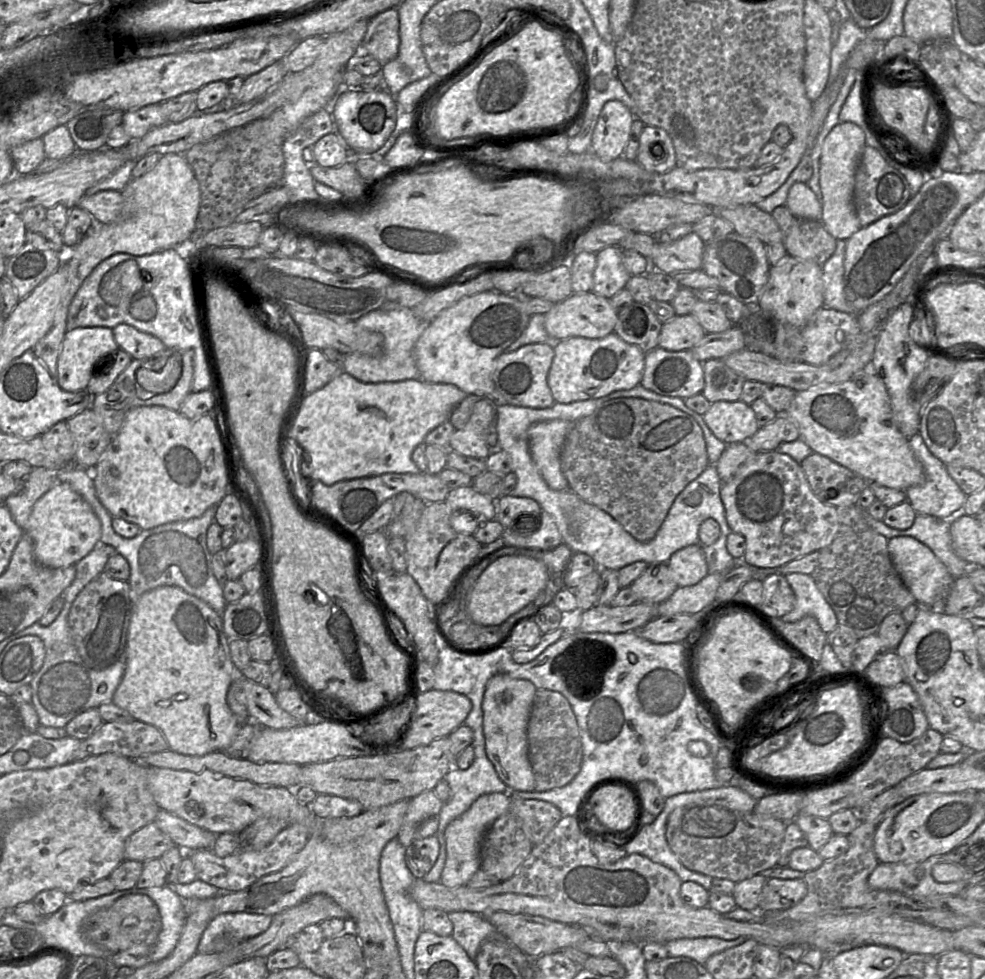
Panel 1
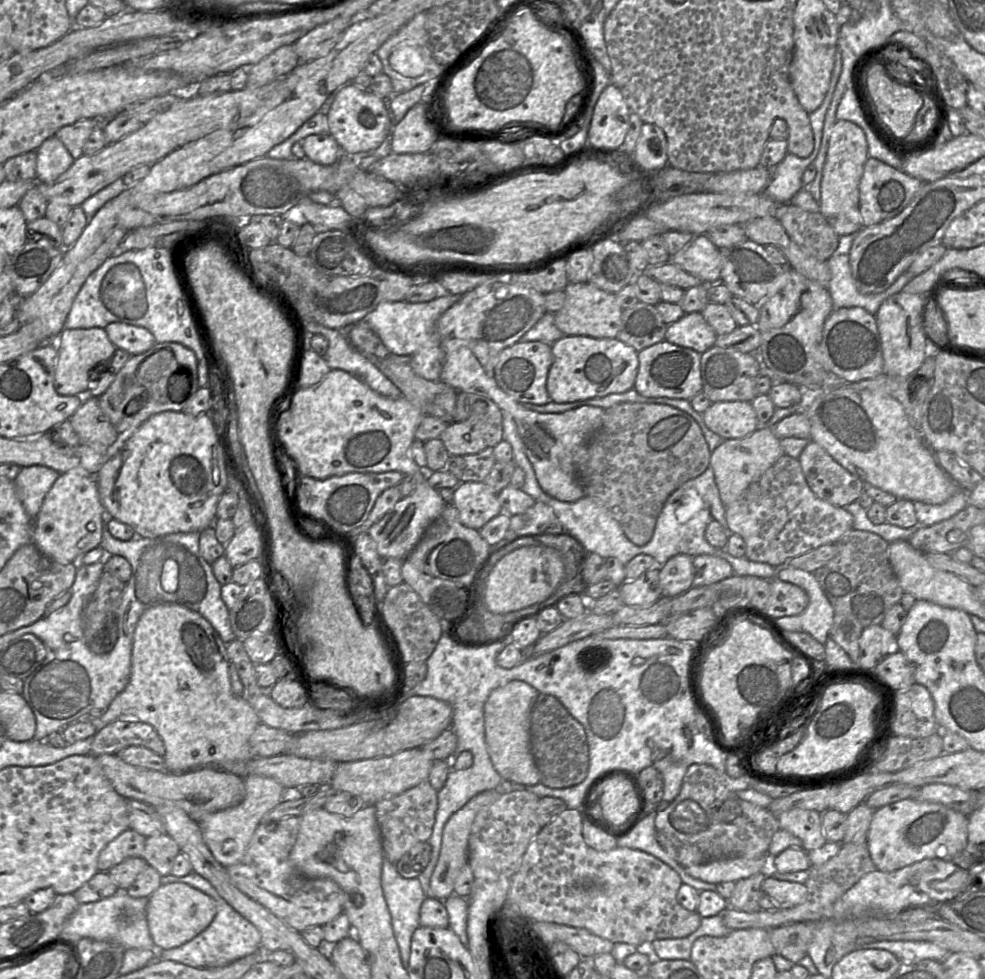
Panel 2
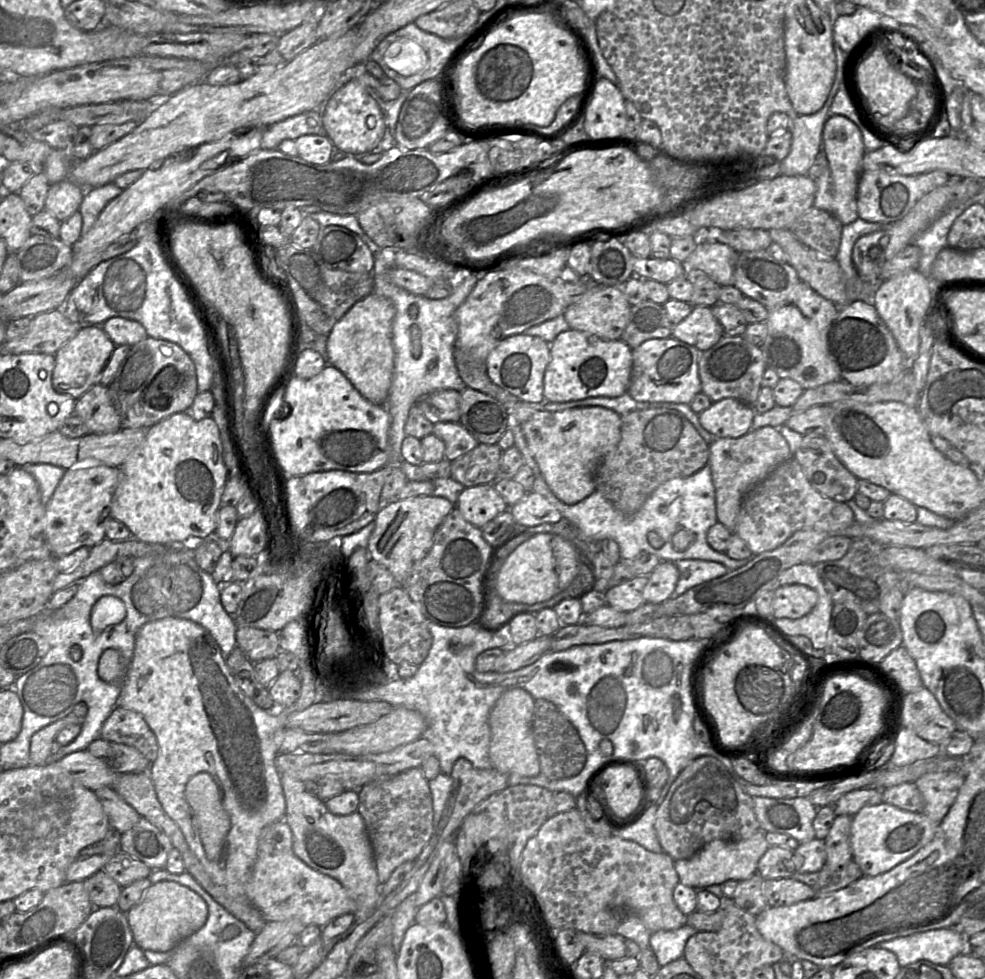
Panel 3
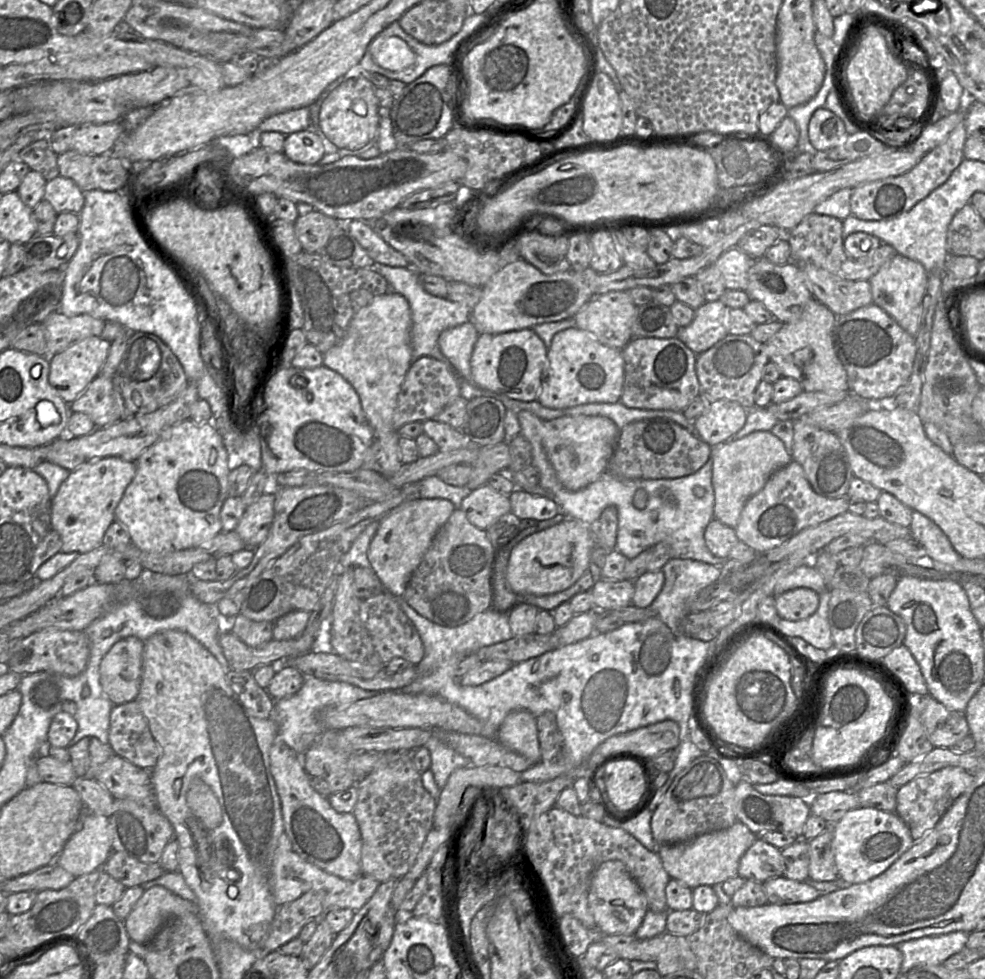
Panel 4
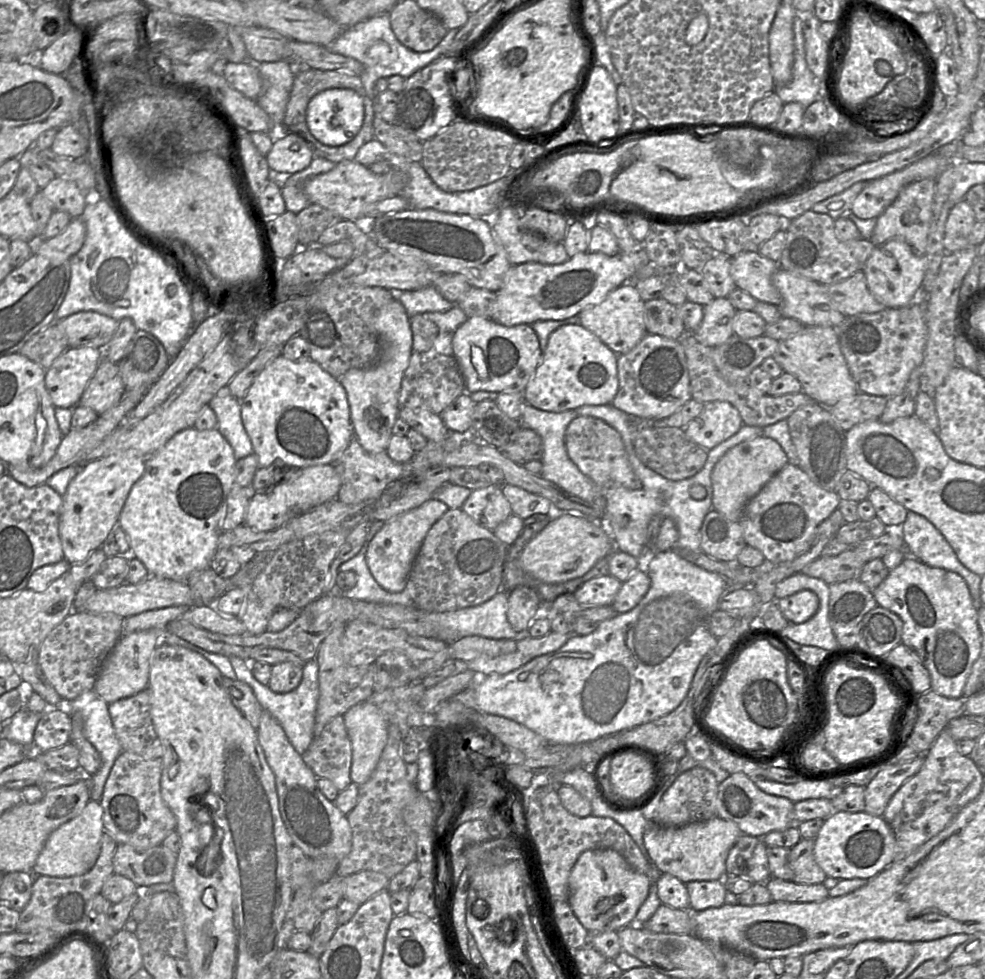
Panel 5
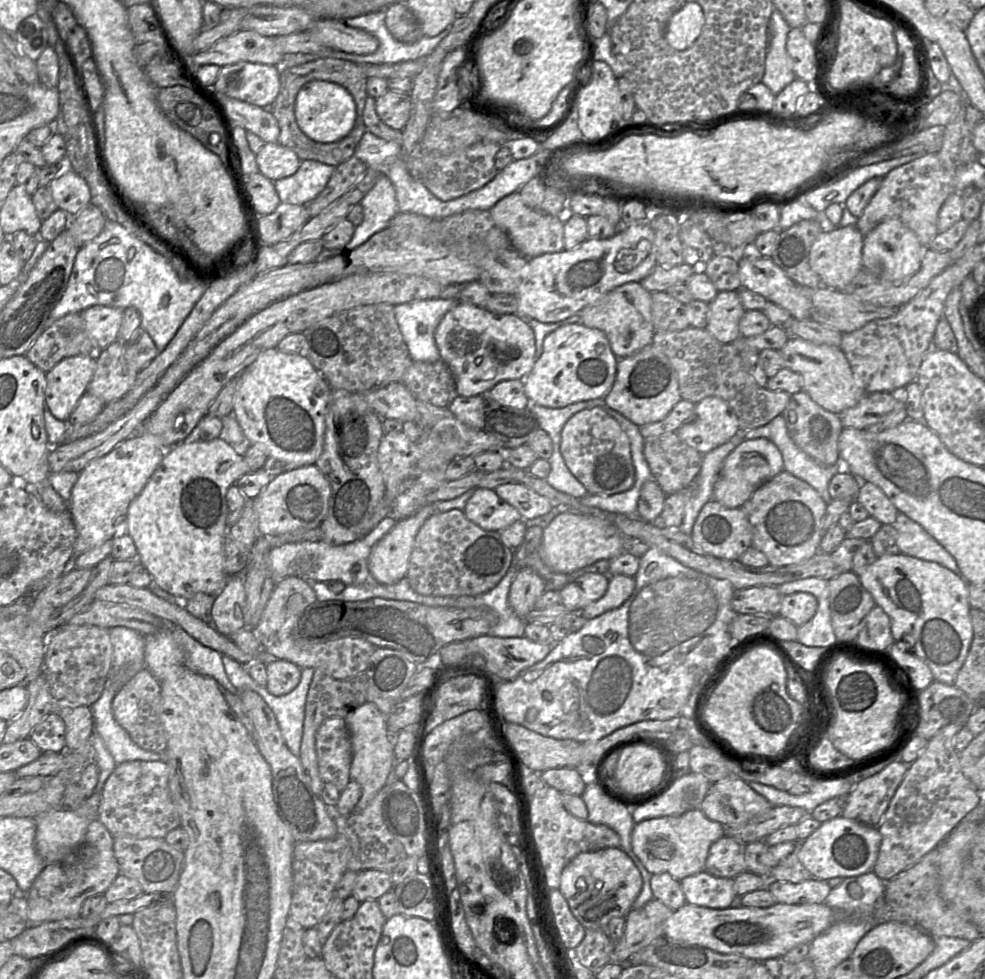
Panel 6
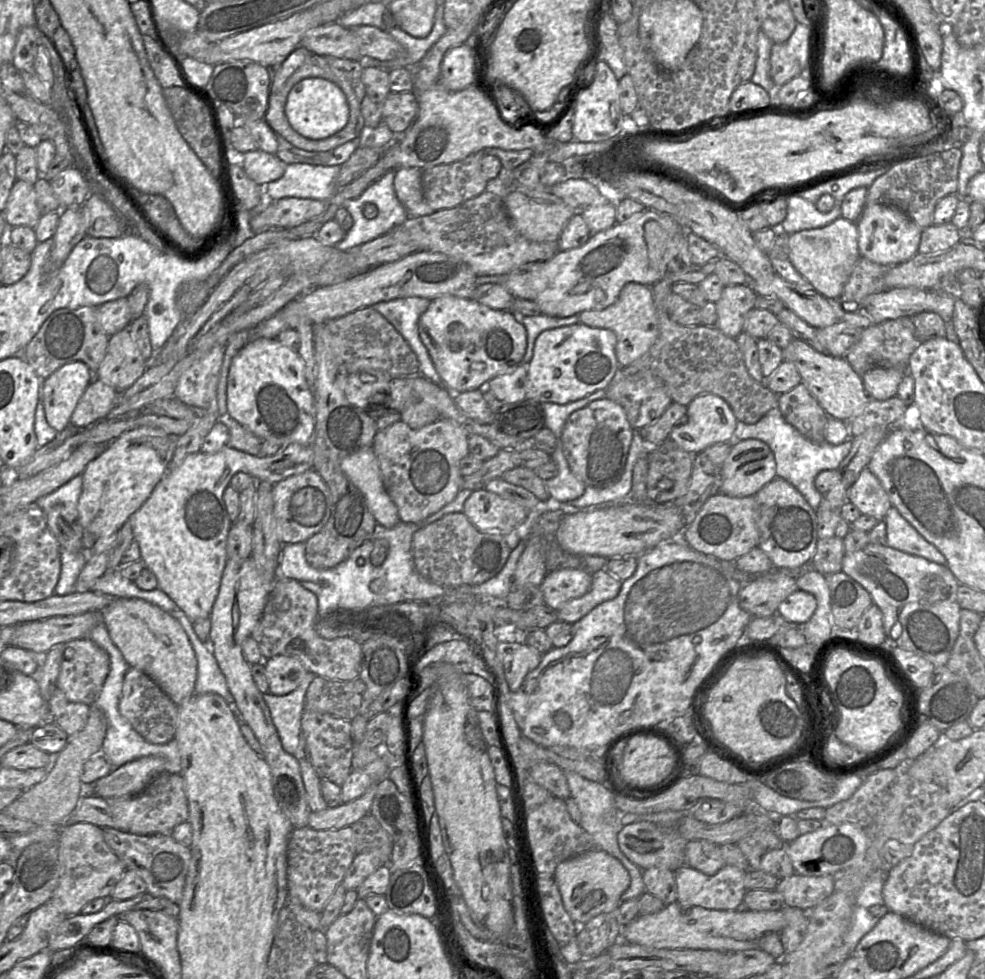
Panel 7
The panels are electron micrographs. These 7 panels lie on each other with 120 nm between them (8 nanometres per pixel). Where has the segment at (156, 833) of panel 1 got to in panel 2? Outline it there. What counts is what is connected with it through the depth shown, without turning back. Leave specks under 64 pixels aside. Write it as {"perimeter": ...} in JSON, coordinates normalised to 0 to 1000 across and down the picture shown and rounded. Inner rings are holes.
{"perimeter":[[[129,847],[111,860],[99,875],[99,889],[110,891],[112,887],[132,875],[144,875],[148,855]]]}

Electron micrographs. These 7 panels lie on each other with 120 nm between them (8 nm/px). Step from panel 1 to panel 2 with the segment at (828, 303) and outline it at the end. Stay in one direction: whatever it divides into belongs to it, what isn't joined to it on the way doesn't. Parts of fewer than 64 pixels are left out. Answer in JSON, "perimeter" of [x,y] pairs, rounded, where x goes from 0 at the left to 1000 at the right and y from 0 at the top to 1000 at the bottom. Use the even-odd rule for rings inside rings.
{"perimeter":[[[871,238],[852,241],[850,253],[840,265],[844,280],[840,295],[845,304],[846,316],[874,314],[888,322],[901,304],[916,297],[917,293],[929,282],[920,277],[898,297],[889,300],[874,300],[867,289],[862,268],[864,250]]]}

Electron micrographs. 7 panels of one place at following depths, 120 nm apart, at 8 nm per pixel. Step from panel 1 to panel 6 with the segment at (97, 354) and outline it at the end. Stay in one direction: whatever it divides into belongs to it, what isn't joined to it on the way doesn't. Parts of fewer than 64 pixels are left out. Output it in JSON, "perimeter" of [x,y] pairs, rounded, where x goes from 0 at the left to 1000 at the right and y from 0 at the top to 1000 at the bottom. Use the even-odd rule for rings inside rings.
{"perimeter":[[[82,362],[63,367],[47,381],[46,414],[56,427],[70,429],[96,377],[96,364]]]}

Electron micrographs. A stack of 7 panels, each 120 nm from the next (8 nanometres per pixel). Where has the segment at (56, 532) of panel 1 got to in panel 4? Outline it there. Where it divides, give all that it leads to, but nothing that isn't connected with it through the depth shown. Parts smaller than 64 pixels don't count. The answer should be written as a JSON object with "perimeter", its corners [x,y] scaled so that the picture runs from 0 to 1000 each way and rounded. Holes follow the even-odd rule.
{"perimeter":[[[119,466],[88,471],[71,482],[52,515],[52,534],[62,551],[61,564],[84,566],[104,557],[108,541],[117,531],[116,521],[137,484],[137,471]]]}

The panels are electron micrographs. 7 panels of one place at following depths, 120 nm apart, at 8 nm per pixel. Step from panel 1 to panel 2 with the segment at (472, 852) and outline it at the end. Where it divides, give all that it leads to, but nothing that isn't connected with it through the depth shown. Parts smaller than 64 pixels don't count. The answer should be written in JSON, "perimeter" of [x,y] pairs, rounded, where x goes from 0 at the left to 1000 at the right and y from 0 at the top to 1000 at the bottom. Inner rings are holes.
{"perimeter":[[[492,807],[478,815],[467,827],[461,830],[453,840],[450,852],[447,873],[437,897],[435,915],[452,919],[461,913],[461,900],[467,888],[475,883],[475,859],[483,832],[491,824],[502,820],[511,810],[506,807]]]}

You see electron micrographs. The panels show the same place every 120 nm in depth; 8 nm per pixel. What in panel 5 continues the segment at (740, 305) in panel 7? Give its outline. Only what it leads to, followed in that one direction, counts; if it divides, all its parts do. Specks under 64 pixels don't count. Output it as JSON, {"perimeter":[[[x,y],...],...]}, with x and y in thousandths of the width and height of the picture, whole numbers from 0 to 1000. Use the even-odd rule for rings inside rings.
{"perimeter":[[[725,304],[719,312],[715,313],[715,322],[713,329],[709,336],[705,339],[698,339],[704,340],[707,346],[714,352],[720,353],[720,354],[728,354],[736,350],[744,341],[744,332],[746,327],[746,322],[748,320],[748,317],[743,312],[741,306],[739,304]]]}

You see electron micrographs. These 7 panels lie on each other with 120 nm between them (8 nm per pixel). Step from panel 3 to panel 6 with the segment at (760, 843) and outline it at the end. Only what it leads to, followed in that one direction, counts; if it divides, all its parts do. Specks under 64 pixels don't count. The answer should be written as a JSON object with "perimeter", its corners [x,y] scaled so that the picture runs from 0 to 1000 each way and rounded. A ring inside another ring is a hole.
{"perimeter":[[[704,825],[691,832],[653,838],[642,847],[641,864],[658,891],[678,892],[687,900],[716,889],[722,863],[735,854],[735,844],[716,834],[711,825]]]}

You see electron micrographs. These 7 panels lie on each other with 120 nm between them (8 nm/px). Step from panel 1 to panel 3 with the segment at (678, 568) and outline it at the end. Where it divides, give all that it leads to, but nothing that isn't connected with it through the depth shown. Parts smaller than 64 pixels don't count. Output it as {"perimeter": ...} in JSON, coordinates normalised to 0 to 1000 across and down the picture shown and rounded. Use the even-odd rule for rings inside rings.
{"perimeter":[[[671,573],[658,588],[653,603],[655,616],[672,616],[683,609],[689,592],[689,583],[685,575]]]}

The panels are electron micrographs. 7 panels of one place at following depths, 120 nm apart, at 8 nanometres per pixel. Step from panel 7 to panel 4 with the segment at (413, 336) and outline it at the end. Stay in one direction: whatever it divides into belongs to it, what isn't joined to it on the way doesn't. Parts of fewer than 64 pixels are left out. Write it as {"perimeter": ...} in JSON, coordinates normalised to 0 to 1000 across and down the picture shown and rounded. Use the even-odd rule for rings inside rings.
{"perimeter":[[[478,328],[451,337],[445,345],[449,362],[457,369],[462,380],[476,391],[481,391],[478,381],[478,364],[486,341]]]}

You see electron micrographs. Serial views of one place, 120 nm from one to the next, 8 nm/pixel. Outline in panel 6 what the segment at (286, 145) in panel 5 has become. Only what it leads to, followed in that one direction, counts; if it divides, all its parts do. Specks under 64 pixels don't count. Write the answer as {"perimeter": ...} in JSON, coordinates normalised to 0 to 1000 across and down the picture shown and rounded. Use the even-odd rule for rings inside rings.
{"perimeter":[[[269,146],[260,157],[263,176],[276,186],[293,181],[304,173],[306,162],[283,146]]]}

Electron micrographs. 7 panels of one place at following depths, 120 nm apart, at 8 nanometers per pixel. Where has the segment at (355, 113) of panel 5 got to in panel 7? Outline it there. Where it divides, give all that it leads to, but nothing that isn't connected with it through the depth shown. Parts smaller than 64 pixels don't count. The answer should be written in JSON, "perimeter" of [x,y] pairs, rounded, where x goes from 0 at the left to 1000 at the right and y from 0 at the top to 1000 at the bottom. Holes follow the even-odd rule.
{"perimeter":[[[315,79],[303,84],[294,92],[289,117],[302,136],[313,142],[326,143],[341,137],[351,129],[354,108],[349,94],[343,87],[328,80]]]}

